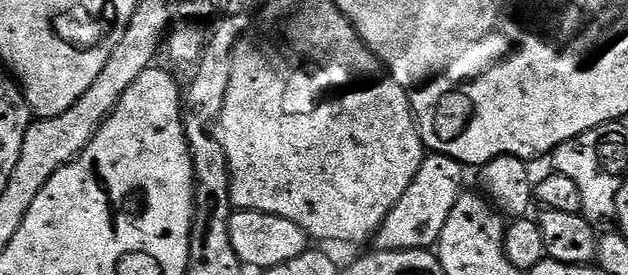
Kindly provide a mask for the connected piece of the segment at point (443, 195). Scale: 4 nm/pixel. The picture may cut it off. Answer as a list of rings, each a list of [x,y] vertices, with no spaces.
[[[428,153],[413,184],[405,188],[405,196],[401,196],[389,216],[385,216],[373,239],[374,245],[380,250],[431,250],[438,243],[445,220],[449,220],[449,212],[453,212],[453,204],[457,204],[461,193],[458,178],[463,173],[463,163],[444,154]]]

